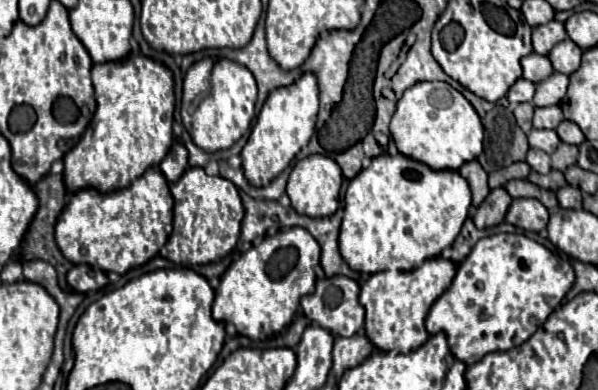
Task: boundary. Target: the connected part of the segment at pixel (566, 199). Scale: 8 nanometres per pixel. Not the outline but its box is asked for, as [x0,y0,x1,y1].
[556,185,582,209]

